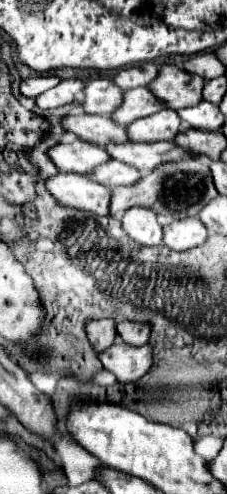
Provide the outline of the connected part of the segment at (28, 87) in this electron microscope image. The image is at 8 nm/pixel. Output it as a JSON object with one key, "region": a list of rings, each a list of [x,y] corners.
{"region":[[[53,75],[29,77],[29,79],[23,79],[23,81],[21,81],[19,91],[21,91],[21,95],[35,99],[35,97],[37,97],[37,95],[41,95],[43,91],[47,91],[47,89],[55,87],[57,83],[59,83],[59,79],[57,79],[57,77],[53,77]]]}

